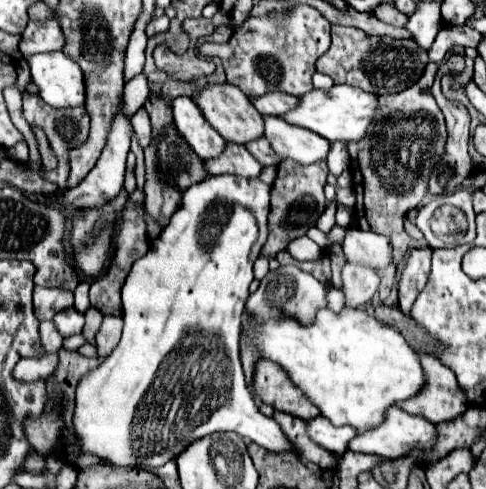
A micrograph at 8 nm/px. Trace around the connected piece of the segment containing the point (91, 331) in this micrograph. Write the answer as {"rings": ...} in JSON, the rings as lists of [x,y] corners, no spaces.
{"rings":[[[90,307],[90,309],[86,311],[86,325],[84,325],[84,329],[82,329],[84,337],[86,337],[86,339],[92,339],[92,337],[98,333],[100,323],[102,323],[102,313],[98,313],[98,311],[94,311],[94,307]]]}

